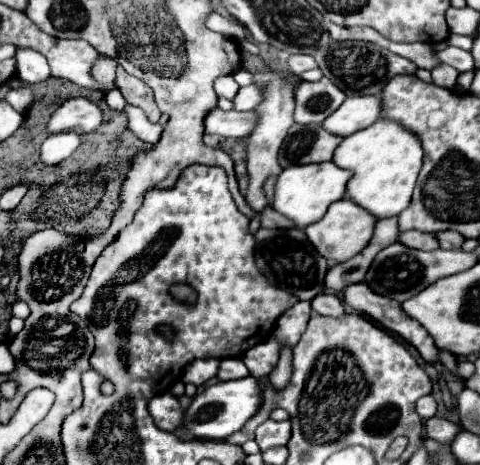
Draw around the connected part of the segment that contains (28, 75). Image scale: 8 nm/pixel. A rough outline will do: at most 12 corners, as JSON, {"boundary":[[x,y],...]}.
{"boundary":[[18,47],[24,85],[46,81],[50,67],[34,49]]}

